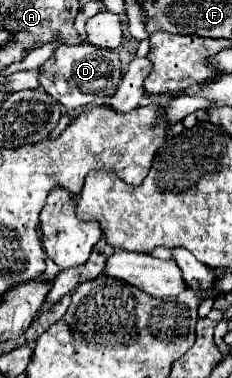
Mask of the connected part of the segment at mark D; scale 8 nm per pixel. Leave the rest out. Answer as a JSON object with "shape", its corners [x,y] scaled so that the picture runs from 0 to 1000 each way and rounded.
{"shape":[[[384,114],[332,124],[246,124],[246,135],[168,177],[177,230],[289,288],[366,278],[470,278],[470,257],[504,241],[522,209],[522,161],[496,135],[435,135]]]}

